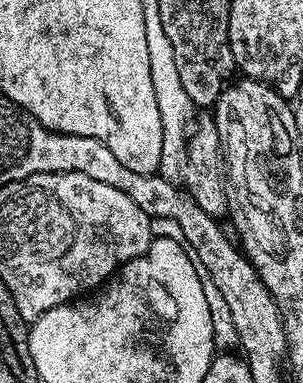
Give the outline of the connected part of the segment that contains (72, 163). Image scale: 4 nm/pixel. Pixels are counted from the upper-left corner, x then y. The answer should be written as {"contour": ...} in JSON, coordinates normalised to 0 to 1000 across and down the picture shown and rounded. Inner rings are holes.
{"contour":[[[116,332],[102,347],[102,379],[116,386],[112,449],[205,452],[218,444],[228,452],[277,452],[294,457],[294,467],[360,478],[360,488],[386,488],[386,499],[413,499],[413,509],[426,509],[439,530],[452,530],[452,540],[465,540],[465,551],[488,561],[512,561],[521,546],[538,556],[564,556],[568,572],[617,606],[620,624],[670,648],[663,687],[693,710],[716,760],[743,786],[762,786],[762,796],[776,796],[776,775],[789,775],[789,755],[802,755],[802,744],[828,744],[828,734],[855,726],[825,681],[782,648],[779,632],[766,621],[762,632],[736,611],[733,593],[710,580],[719,574],[700,559],[663,551],[663,540],[650,540],[644,522],[617,512],[614,501],[591,496],[587,504],[528,457],[426,446],[393,423],[386,405],[347,384],[347,373],[304,358],[224,358]],[[208,399],[221,399],[221,410]]]}

